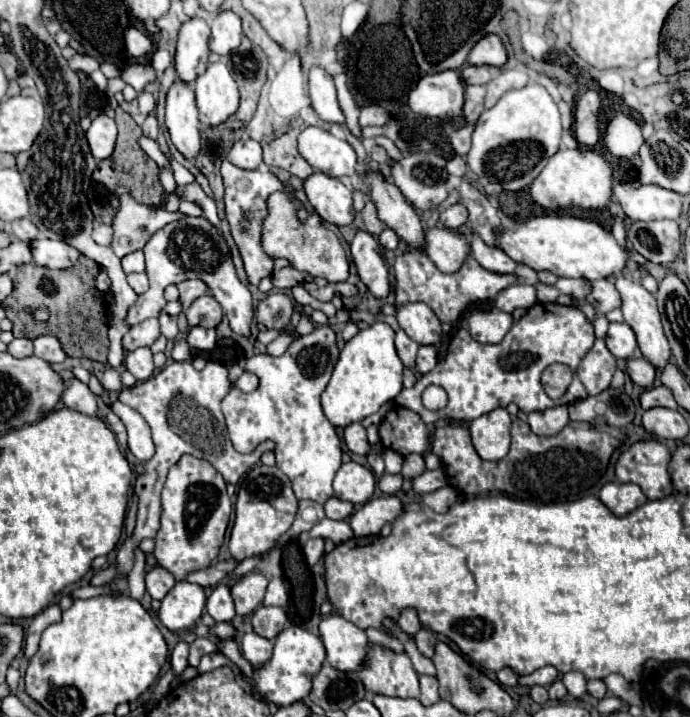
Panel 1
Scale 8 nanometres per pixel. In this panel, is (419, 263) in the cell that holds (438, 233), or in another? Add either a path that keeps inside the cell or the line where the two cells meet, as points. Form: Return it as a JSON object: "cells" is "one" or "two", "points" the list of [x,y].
{"cells":"two","points":[[423,250],[436,264],[436,267],[442,273],[447,274],[457,273],[461,266],[464,266],[468,257],[471,256]]}

